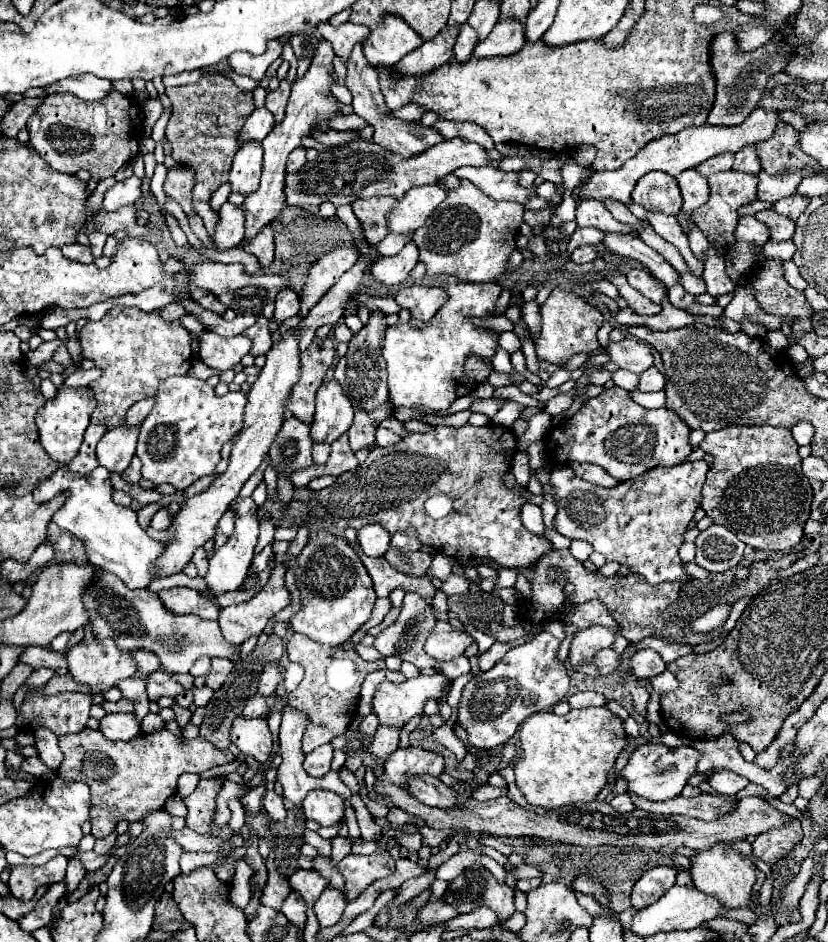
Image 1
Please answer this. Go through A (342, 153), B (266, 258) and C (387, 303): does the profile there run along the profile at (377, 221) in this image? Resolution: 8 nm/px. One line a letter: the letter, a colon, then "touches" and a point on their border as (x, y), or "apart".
A: touches (375, 196)
B: apart
C: apart

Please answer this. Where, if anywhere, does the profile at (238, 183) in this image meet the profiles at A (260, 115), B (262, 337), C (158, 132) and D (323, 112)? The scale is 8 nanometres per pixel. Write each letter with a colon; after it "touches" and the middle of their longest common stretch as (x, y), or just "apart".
A: touches (247, 142)
B: apart
C: apart
D: touches (261, 169)

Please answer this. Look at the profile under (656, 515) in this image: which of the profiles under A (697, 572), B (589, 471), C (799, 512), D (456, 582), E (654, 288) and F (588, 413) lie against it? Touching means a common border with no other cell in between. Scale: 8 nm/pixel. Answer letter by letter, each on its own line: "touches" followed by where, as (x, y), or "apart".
A: touches (687, 572)
B: touches (587, 480)
C: touches (702, 486)
D: apart
E: apart
F: touches (652, 469)

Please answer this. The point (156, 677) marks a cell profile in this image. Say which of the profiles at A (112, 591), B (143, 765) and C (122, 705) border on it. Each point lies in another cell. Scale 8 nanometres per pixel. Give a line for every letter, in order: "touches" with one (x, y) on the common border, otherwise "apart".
A: touches (165, 670)
B: apart
C: apart

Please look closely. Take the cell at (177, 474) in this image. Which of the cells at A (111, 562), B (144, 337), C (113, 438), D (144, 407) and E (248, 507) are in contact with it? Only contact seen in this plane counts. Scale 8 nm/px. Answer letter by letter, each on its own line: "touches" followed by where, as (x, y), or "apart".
A: apart
B: touches (167, 378)
C: touches (137, 440)
D: touches (149, 412)
E: apart

